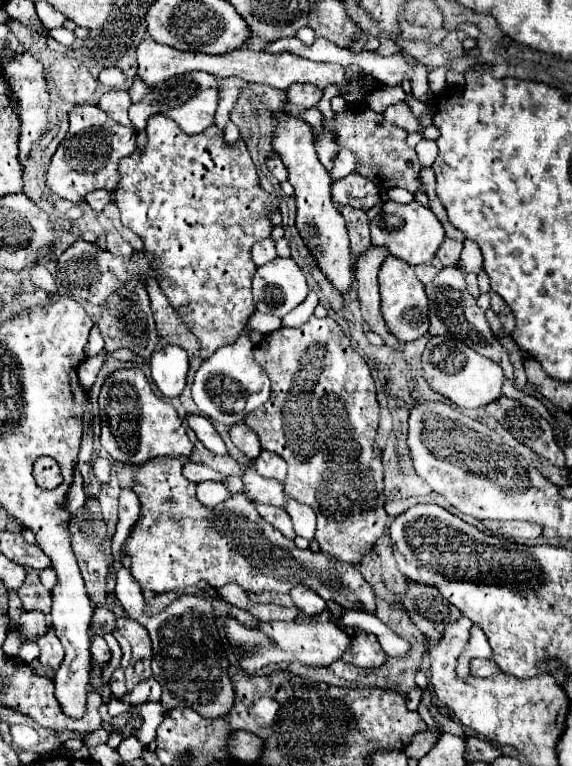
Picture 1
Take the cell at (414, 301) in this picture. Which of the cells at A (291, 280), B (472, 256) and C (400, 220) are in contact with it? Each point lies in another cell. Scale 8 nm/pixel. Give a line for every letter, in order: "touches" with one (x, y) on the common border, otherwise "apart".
A: apart
B: apart
C: touches (401, 259)

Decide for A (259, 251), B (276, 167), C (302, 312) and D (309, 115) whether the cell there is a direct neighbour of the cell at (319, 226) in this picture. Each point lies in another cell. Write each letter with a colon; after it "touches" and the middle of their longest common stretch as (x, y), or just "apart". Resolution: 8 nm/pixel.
A: apart
B: touches (283, 163)
C: apart
D: touches (310, 125)

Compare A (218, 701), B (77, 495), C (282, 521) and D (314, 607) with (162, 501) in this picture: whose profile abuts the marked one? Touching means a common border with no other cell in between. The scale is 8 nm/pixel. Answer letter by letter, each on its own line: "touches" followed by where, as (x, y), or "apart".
A: touches (135, 580)
B: apart
C: touches (270, 523)
D: touches (310, 588)

